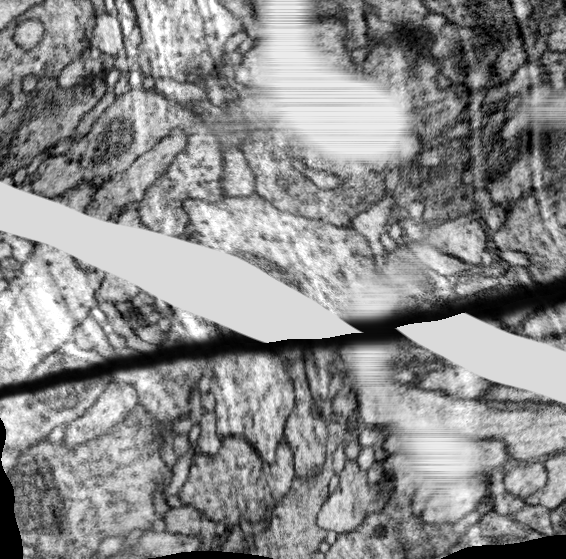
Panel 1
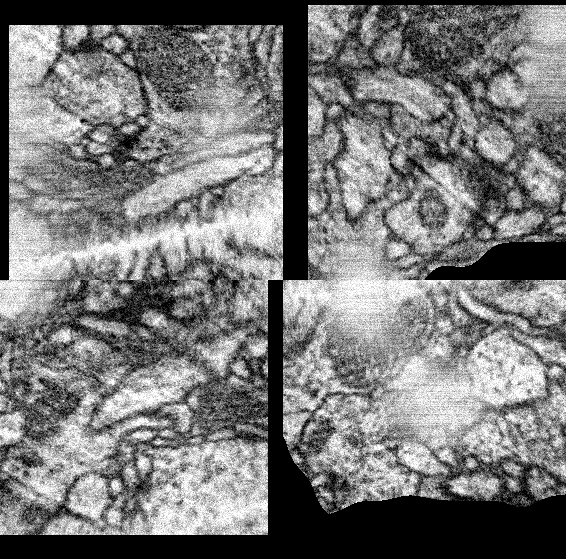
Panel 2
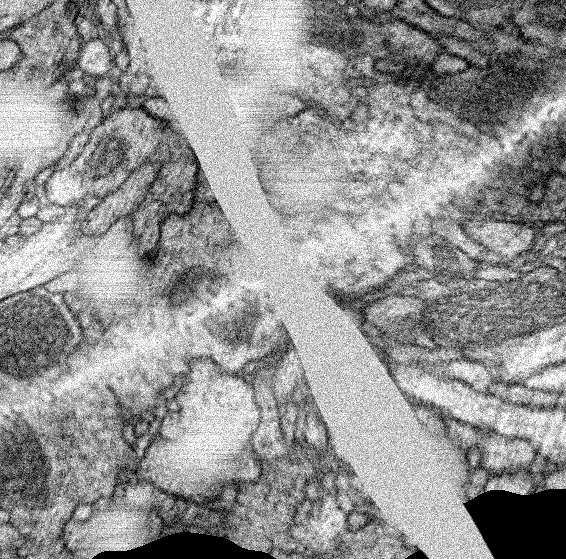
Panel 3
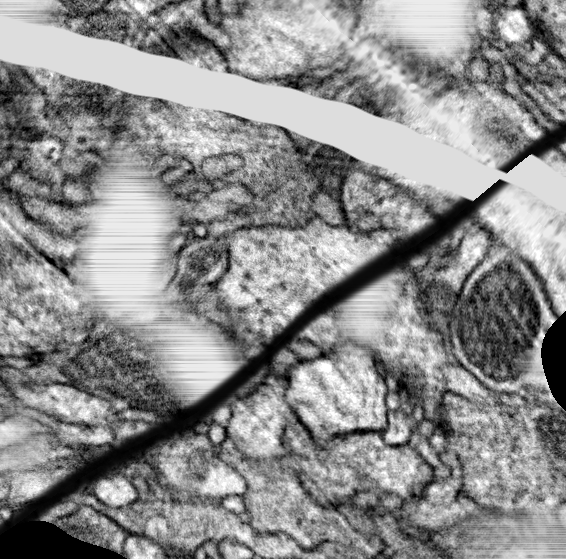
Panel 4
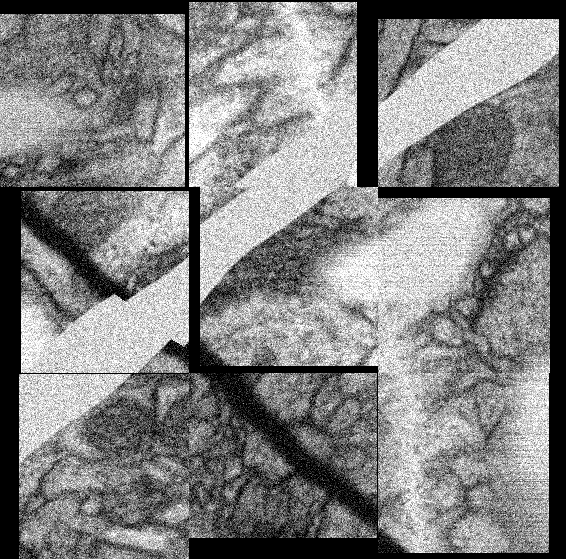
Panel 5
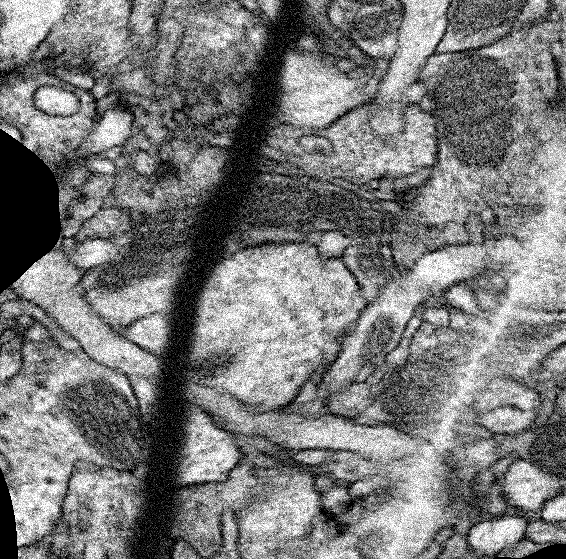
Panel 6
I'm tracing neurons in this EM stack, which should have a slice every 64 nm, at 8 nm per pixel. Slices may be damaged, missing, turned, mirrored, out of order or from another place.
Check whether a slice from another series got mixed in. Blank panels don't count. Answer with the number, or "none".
none

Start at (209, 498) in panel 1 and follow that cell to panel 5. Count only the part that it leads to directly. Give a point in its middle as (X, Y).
(301, 499)

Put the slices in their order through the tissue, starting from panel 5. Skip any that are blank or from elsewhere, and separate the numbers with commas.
5, 6, 2, 4, 1, 3

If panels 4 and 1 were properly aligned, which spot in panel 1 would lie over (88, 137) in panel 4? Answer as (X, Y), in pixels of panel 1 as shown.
(491, 72)

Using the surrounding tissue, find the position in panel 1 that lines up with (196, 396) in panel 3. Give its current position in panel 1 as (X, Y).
(226, 382)

